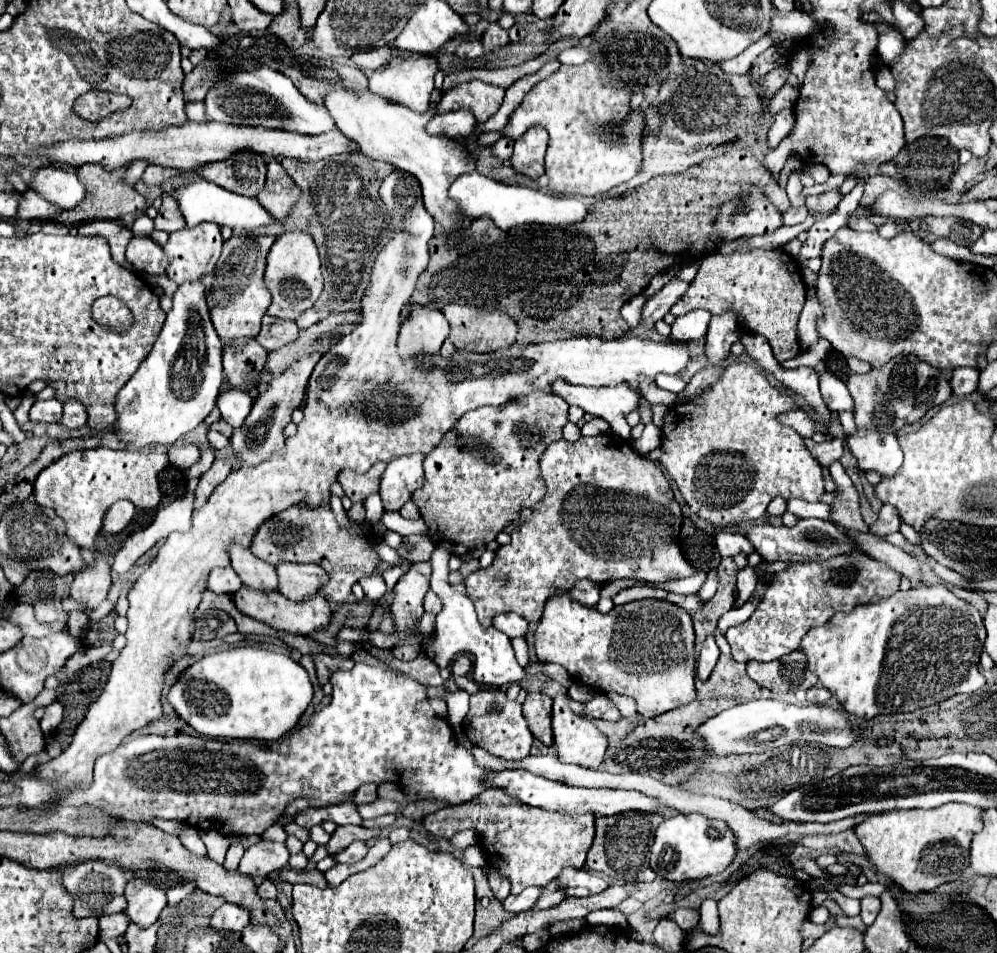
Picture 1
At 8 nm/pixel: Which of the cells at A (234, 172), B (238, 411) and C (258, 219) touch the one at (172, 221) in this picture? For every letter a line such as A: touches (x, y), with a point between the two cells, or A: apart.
A: apart
B: apart
C: touches (180, 209)

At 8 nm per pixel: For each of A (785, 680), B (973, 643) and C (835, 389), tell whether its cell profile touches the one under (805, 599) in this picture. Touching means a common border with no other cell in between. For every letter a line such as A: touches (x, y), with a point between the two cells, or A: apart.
A: touches (773, 659)
B: touches (844, 611)
C: apart

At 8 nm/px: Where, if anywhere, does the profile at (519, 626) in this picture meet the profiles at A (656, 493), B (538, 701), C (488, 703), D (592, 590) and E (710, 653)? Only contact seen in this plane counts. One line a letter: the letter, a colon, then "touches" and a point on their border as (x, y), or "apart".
A: touches (510, 612)
B: apart
C: apart
D: apart
E: apart

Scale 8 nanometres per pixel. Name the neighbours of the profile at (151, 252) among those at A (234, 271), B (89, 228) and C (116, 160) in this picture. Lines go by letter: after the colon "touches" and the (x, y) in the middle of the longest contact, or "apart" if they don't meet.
A: apart
B: touches (127, 259)
C: apart

